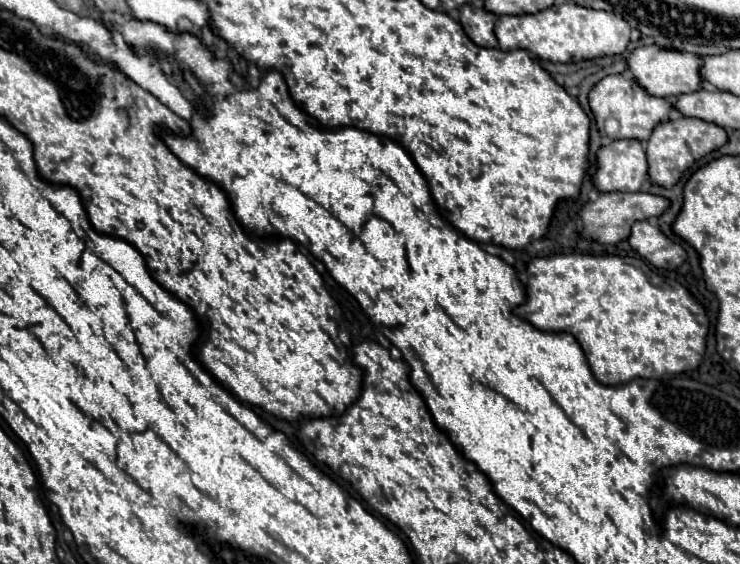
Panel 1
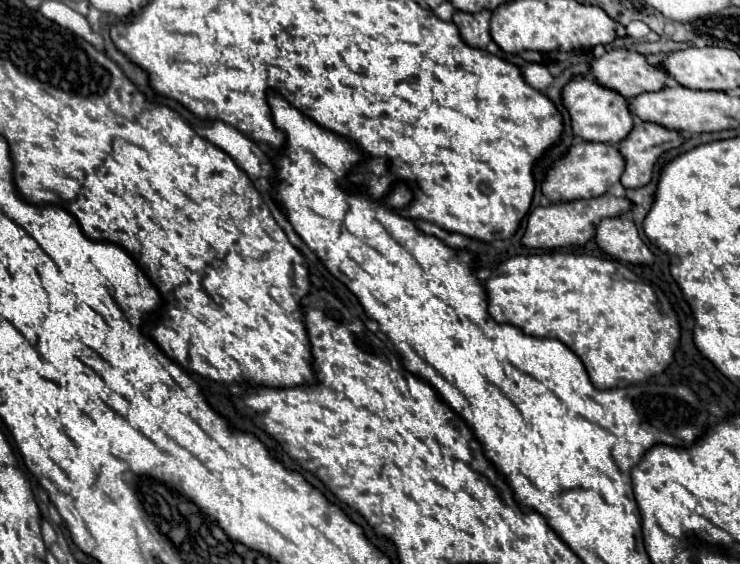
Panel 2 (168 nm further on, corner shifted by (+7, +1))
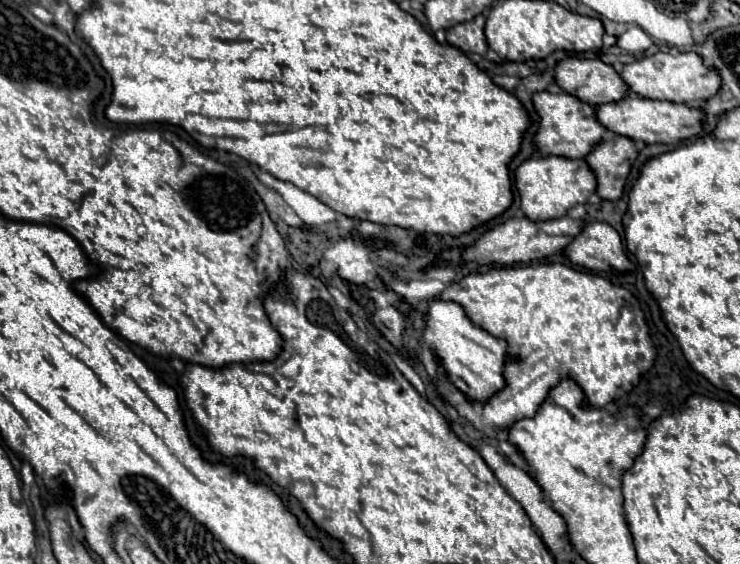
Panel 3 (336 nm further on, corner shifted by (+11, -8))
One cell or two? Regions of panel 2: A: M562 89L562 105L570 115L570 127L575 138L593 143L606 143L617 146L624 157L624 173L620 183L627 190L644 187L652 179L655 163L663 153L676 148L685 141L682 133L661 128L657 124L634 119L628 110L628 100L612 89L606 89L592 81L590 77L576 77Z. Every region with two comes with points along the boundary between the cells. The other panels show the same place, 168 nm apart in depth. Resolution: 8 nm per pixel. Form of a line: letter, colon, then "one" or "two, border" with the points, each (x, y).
A: two, border (634, 119), (631, 128), (617, 145)

